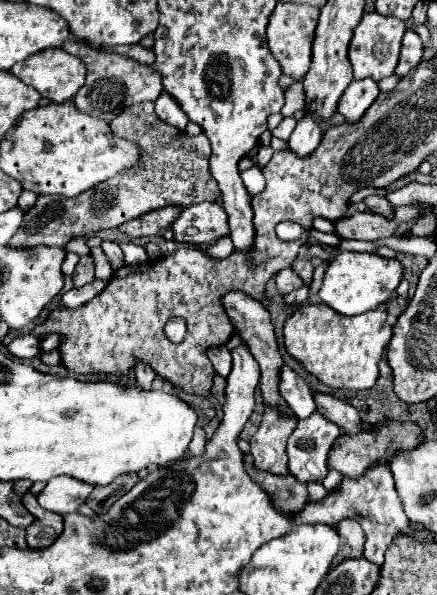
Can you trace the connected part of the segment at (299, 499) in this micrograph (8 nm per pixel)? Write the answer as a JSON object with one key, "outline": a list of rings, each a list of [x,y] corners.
{"outline":[[[244,453],[244,467],[248,475],[258,481],[258,485],[272,495],[274,505],[280,511],[294,513],[300,511],[302,505],[308,501],[306,485],[294,479],[294,475],[274,475],[268,471],[260,471],[254,467],[254,461],[250,459],[250,453]]]}

